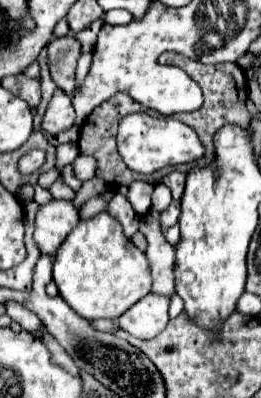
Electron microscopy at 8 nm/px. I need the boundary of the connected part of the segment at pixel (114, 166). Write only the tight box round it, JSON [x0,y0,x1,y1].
[78,92,159,186]

